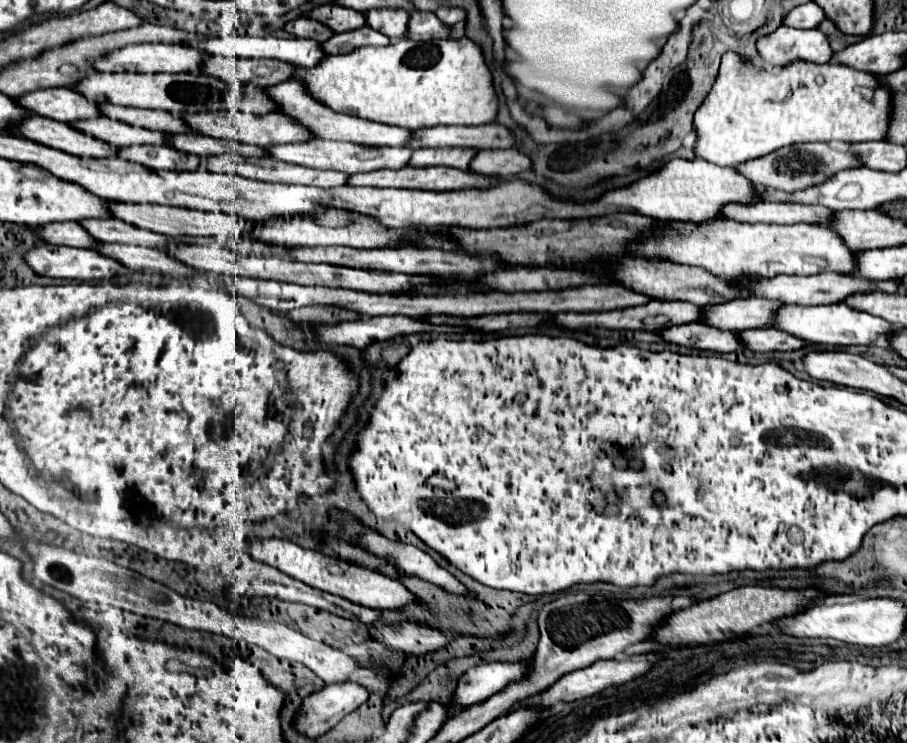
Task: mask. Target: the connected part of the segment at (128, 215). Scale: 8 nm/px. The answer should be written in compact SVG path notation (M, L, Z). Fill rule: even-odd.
M109 201L107 209L111 217L121 219L129 225L135 225L139 229L147 229L153 233L161 233L167 237L217 237L217 235L233 235L239 237L245 233L245 229L251 227L249 221L239 219L237 215L227 213L209 213L209 211L195 211L195 209L183 209L183 207L167 207L167 205L137 205L137 203L121 203L121 201Z

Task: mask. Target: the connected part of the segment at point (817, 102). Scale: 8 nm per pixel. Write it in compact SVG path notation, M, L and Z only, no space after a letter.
M725 53L717 81L705 103L695 113L695 129L699 135L695 155L715 165L735 167L793 143L885 141L891 121L891 97L881 91L881 95L877 93L873 99L867 99L859 89L879 89L877 75L837 63L793 63L791 67L783 67L779 73L771 73L769 69L749 67L737 53Z

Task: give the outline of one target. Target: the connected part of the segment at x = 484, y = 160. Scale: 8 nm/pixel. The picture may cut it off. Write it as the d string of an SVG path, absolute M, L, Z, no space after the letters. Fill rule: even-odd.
M487 149L487 151L477 151L475 159L469 165L471 173L479 175L497 175L497 177L507 177L507 175L517 175L521 171L531 169L529 157L519 153L517 149Z

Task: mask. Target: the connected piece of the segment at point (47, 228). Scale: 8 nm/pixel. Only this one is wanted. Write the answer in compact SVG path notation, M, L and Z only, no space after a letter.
M47 223L37 227L35 235L41 241L53 245L69 245L69 247L93 247L97 241L79 225L79 223Z

